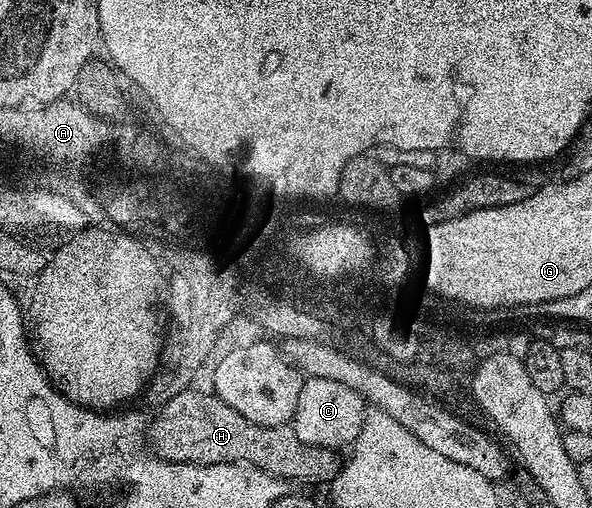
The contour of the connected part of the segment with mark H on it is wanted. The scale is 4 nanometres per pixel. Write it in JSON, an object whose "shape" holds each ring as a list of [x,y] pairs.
{"shape":[[[185,389],[180,395],[172,395],[155,413],[158,414],[148,421],[148,445],[165,461],[187,461],[193,465],[236,461],[268,471],[287,483],[303,481],[306,485],[329,483],[340,468],[340,457],[338,461],[335,450],[304,443],[289,424],[261,425],[244,419],[240,411],[228,407],[213,391]]]}

